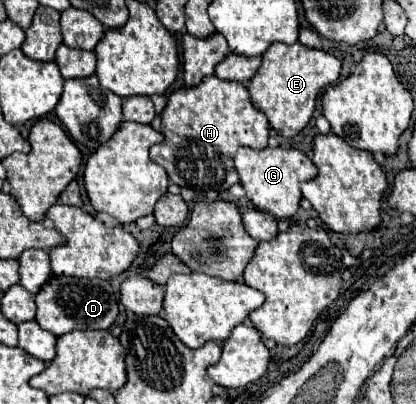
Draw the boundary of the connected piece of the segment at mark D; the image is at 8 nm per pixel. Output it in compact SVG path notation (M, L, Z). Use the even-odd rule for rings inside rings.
M52 277L44 289L36 295L36 323L56 337L74 329L108 329L118 317L118 301L112 285L102 279L78 279L78 277Z

